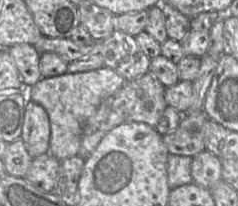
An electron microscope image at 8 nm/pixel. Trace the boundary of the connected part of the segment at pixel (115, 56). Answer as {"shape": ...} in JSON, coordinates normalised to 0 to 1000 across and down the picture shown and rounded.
{"shape":[[[504,150],[395,204],[387,262],[416,262],[441,325],[525,388],[571,383],[626,350],[630,291],[584,233],[567,180]]]}

